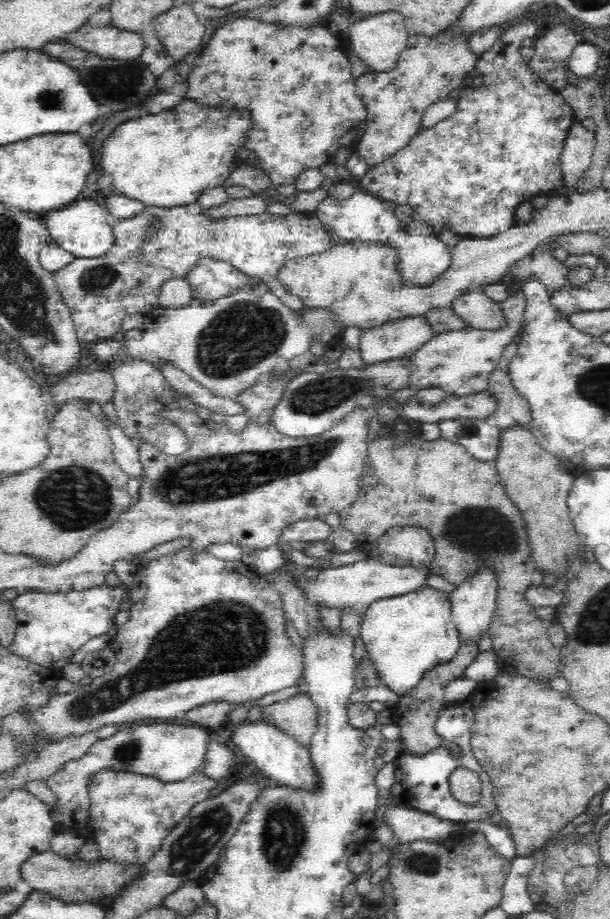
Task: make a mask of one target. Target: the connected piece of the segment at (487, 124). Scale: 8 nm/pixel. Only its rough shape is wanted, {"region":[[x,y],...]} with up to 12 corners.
{"region":[[467,41],[454,114],[344,169],[434,232],[490,238],[565,191],[576,122],[519,56]]}

